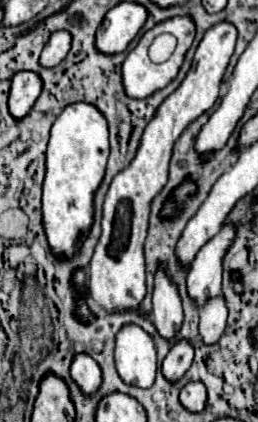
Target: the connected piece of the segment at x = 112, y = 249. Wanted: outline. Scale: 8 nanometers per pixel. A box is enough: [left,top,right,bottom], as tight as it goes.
[88,20,238,312]

